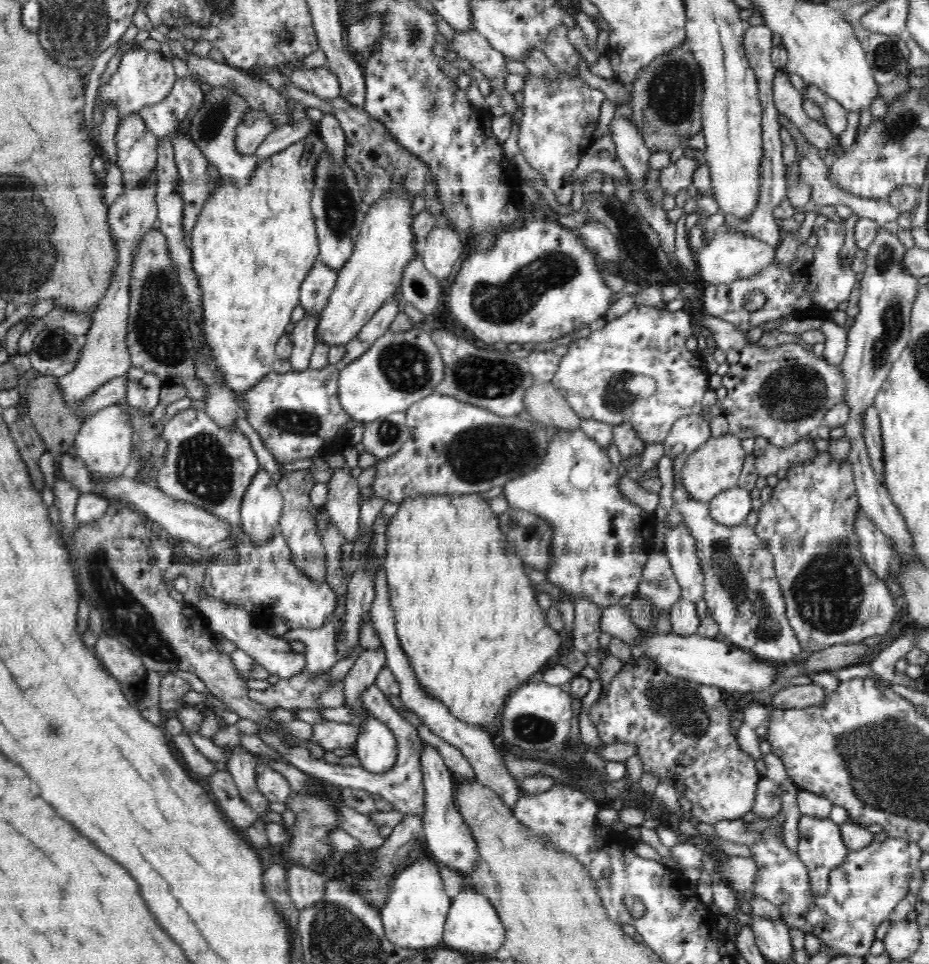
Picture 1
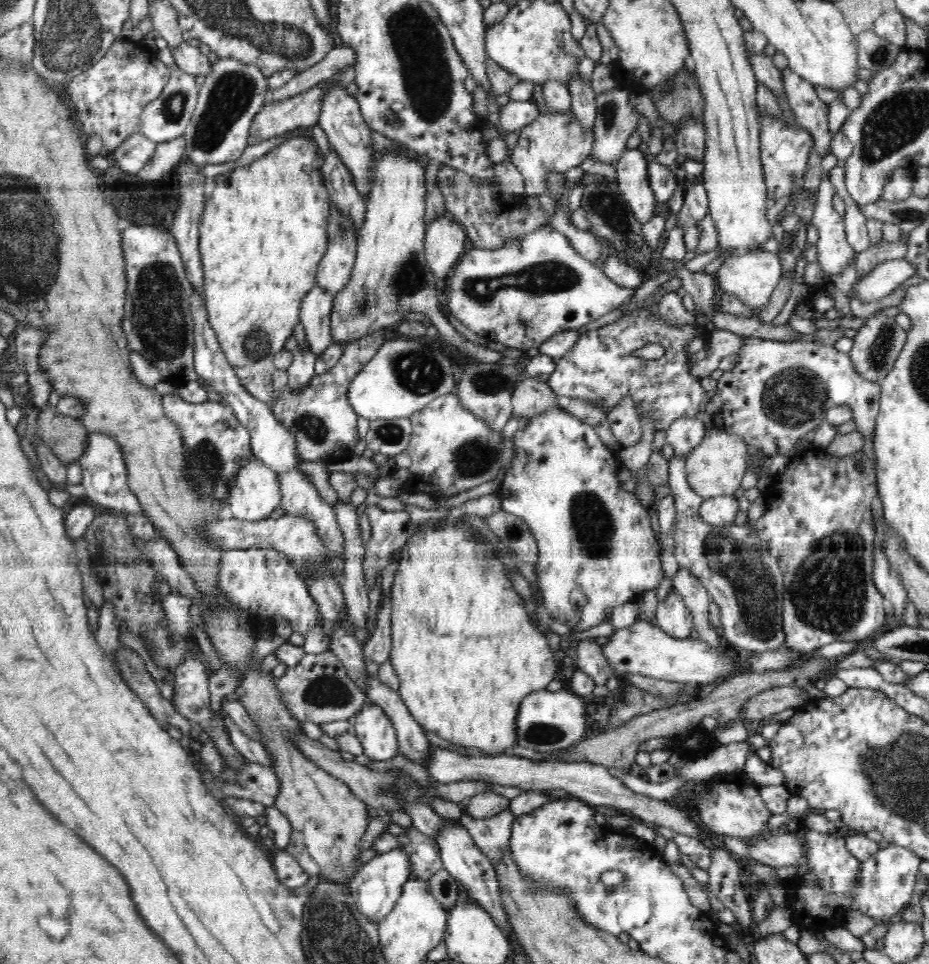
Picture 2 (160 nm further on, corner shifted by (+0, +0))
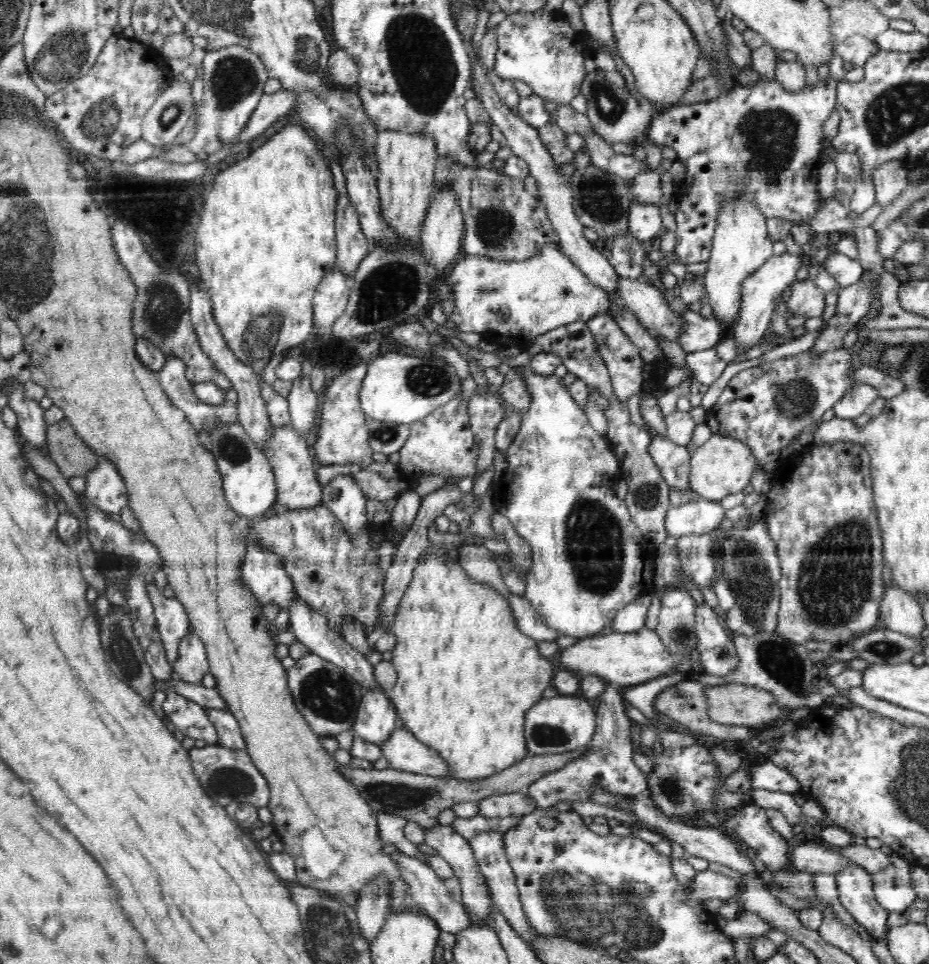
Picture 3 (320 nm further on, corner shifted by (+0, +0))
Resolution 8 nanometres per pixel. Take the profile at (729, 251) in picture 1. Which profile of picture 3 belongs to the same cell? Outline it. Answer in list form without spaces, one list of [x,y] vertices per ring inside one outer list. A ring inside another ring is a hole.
[[[786,251],[780,255],[772,255],[770,258],[758,266],[758,270],[754,270],[754,274],[750,274],[744,282],[742,282],[742,304],[740,304],[740,316],[734,323],[734,334],[736,339],[737,350],[735,360],[740,356],[744,356],[748,350],[758,344],[758,340],[763,338],[770,326],[770,321],[774,315],[774,309],[780,304],[782,293],[790,284],[794,284],[798,276],[798,270],[802,268],[802,264],[807,265],[808,258],[806,256],[798,256]]]

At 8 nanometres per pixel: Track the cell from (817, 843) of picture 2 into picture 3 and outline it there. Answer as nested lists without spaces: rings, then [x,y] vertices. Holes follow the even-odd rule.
[[[852,862],[834,876],[842,907],[852,914],[856,923],[873,938],[873,942],[884,942],[890,930],[887,924],[889,913],[876,901],[872,875]]]

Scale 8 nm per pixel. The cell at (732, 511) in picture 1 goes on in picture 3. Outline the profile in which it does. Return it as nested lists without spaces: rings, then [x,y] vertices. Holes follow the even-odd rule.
[[[696,498],[694,501],[667,510],[664,526],[667,536],[675,539],[690,534],[706,534],[724,520],[724,507],[719,501]]]

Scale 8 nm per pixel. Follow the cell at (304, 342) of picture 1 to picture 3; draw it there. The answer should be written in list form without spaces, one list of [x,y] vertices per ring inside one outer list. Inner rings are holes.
[[[302,373],[296,380],[292,380],[289,402],[289,415],[292,429],[306,439],[310,430],[315,427],[318,416],[318,395],[313,391],[309,377],[302,379]]]

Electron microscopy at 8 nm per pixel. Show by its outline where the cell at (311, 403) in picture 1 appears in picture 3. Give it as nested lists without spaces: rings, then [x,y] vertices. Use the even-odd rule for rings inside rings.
[[[360,360],[348,370],[344,370],[340,376],[332,378],[330,386],[324,390],[322,412],[320,412],[320,424],[318,424],[318,437],[314,442],[314,454],[318,460],[318,466],[327,464],[350,464],[352,466],[350,476],[358,470],[368,469],[374,462],[375,453],[369,446],[370,433],[366,425],[366,416],[360,406],[360,386],[366,376],[369,365]]]

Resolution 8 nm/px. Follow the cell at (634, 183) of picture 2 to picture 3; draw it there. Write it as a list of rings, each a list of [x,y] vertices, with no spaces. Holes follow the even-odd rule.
[[[632,195],[630,206],[627,232],[641,243],[655,240],[663,228],[659,205],[639,204]]]

